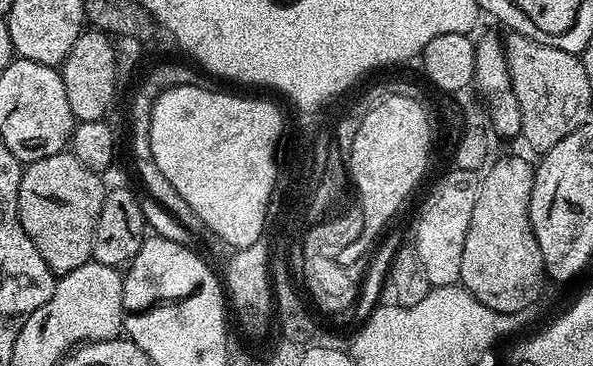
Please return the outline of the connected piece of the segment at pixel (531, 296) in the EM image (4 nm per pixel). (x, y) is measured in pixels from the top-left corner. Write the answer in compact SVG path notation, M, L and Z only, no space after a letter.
M522 156L496 160L485 169L478 186L468 238L464 238L464 258L460 258L460 284L492 310L526 312L541 298L542 287L548 284L530 221L535 165Z

